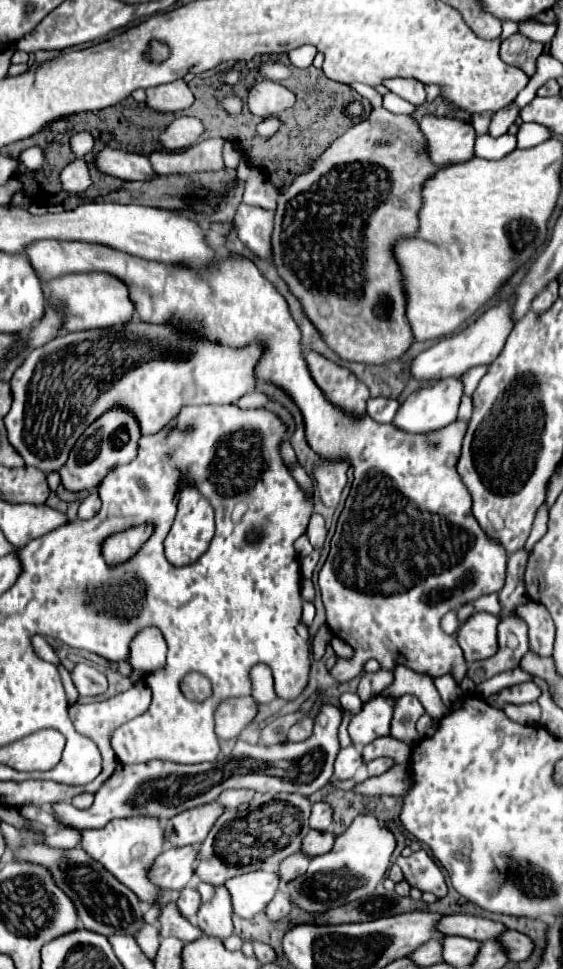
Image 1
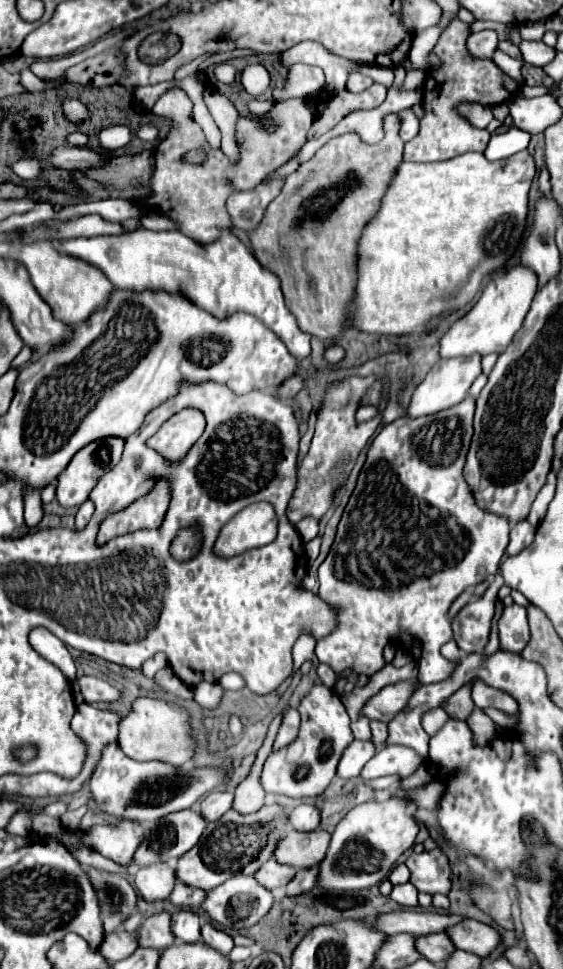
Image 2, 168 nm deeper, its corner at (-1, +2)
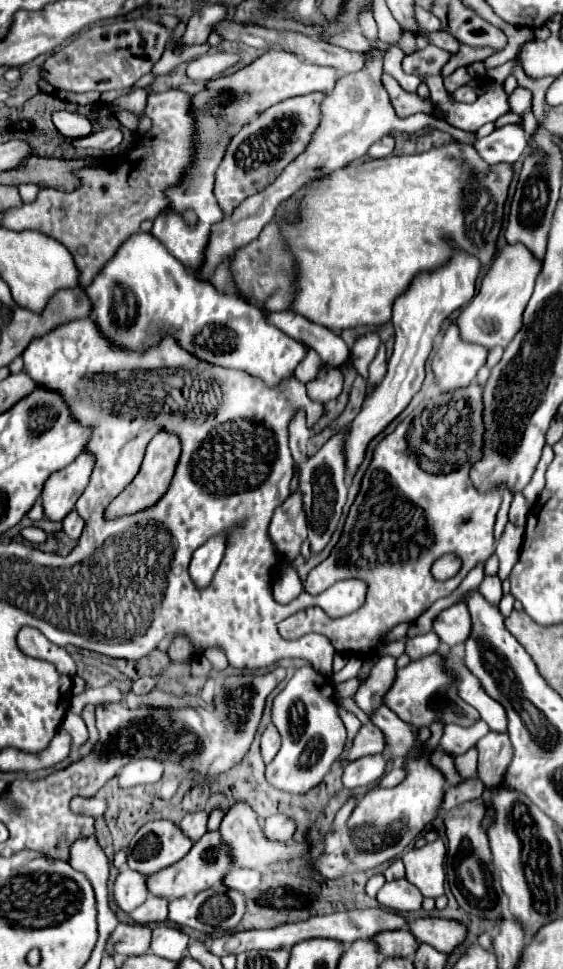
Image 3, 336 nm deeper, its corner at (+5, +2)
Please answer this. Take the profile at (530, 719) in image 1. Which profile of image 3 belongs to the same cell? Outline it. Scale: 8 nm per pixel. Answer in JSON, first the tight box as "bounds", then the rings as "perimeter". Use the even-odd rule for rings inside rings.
{"bounds":[384,649,480,727],"perimeter":[[[438,649],[432,655],[426,655],[422,659],[410,661],[406,667],[398,669],[396,683],[388,691],[388,697],[384,697],[384,703],[402,719],[408,721],[414,727],[430,727],[434,721],[442,721],[444,725],[454,723],[462,727],[470,727],[476,721],[480,721],[478,711],[460,699],[456,689],[456,677],[452,677],[444,665],[444,653]]]}

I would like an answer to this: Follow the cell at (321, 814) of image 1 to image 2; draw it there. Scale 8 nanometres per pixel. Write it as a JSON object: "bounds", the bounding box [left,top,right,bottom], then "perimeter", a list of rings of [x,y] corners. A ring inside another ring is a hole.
{"bounds":[290,805,320,831],"perimeter":[[[298,805],[290,813],[290,823],[296,831],[314,831],[320,827],[320,811],[314,805]]]}

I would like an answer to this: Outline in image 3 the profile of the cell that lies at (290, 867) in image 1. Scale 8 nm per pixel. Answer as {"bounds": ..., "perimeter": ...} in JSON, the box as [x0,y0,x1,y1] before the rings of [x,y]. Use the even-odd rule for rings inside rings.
{"bounds":[222,867,262,893],"perimeter":[[[236,867],[222,877],[222,885],[224,887],[234,889],[234,891],[240,891],[240,893],[252,891],[254,887],[260,885],[260,881],[262,881],[262,875],[258,871],[252,871],[252,869],[236,869]]]}

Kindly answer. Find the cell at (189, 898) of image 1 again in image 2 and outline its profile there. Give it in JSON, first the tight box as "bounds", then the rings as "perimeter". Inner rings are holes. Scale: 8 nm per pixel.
{"bounds":[172,909,200,943],"perimeter":[[[178,909],[172,913],[172,929],[178,941],[196,943],[200,941],[200,919],[192,909]]]}

